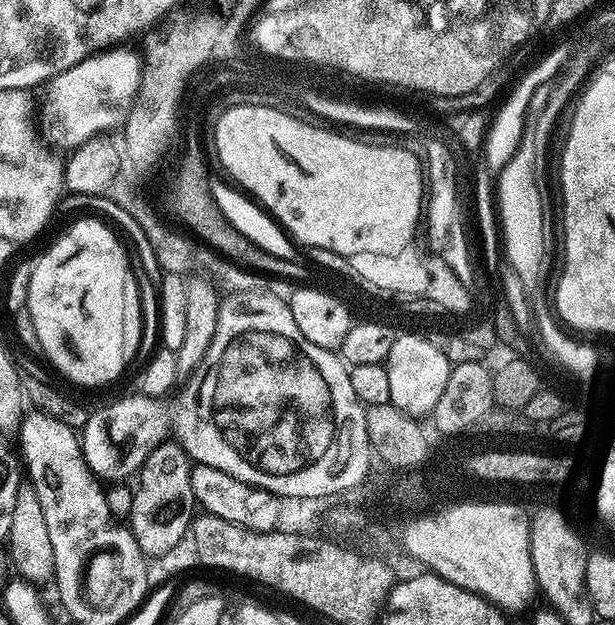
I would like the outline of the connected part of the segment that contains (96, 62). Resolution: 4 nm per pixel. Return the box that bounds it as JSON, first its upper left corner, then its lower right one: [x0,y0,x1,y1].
[41,47,142,151]

